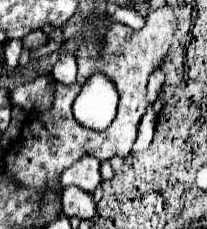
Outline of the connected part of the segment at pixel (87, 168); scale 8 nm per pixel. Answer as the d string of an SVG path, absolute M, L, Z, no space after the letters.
M81 157L71 167L67 167L60 176L60 184L63 188L67 185L77 185L85 191L93 191L101 181L99 173L99 161L95 157Z

